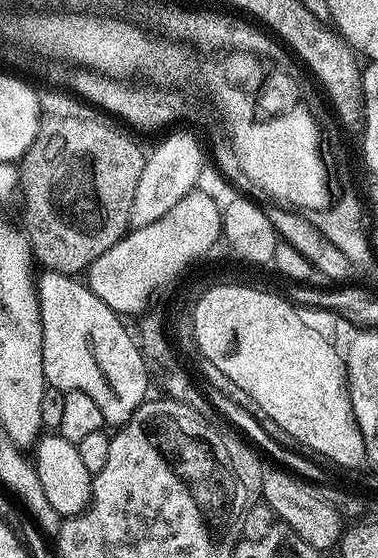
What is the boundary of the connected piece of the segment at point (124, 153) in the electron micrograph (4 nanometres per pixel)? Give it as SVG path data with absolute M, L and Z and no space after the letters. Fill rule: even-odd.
M81 108L85 110L77 110L74 114L49 114L40 119L37 127L37 135L32 144L27 148L25 155L19 159L19 167L21 166L21 174L19 170L19 198L21 194L21 222L23 233L29 240L29 248L33 251L33 257L38 267L44 268L46 271L54 270L60 274L77 276L88 271L89 265L99 256L103 256L103 252L107 252L107 248L115 245L122 238L122 231L113 230L117 226L117 217L124 215L131 208L131 200L135 200L135 188L139 188L139 176L143 176L143 168L147 157L146 151L137 147L137 142L132 133L126 132L114 119L106 116L104 113L98 112L93 108Z

